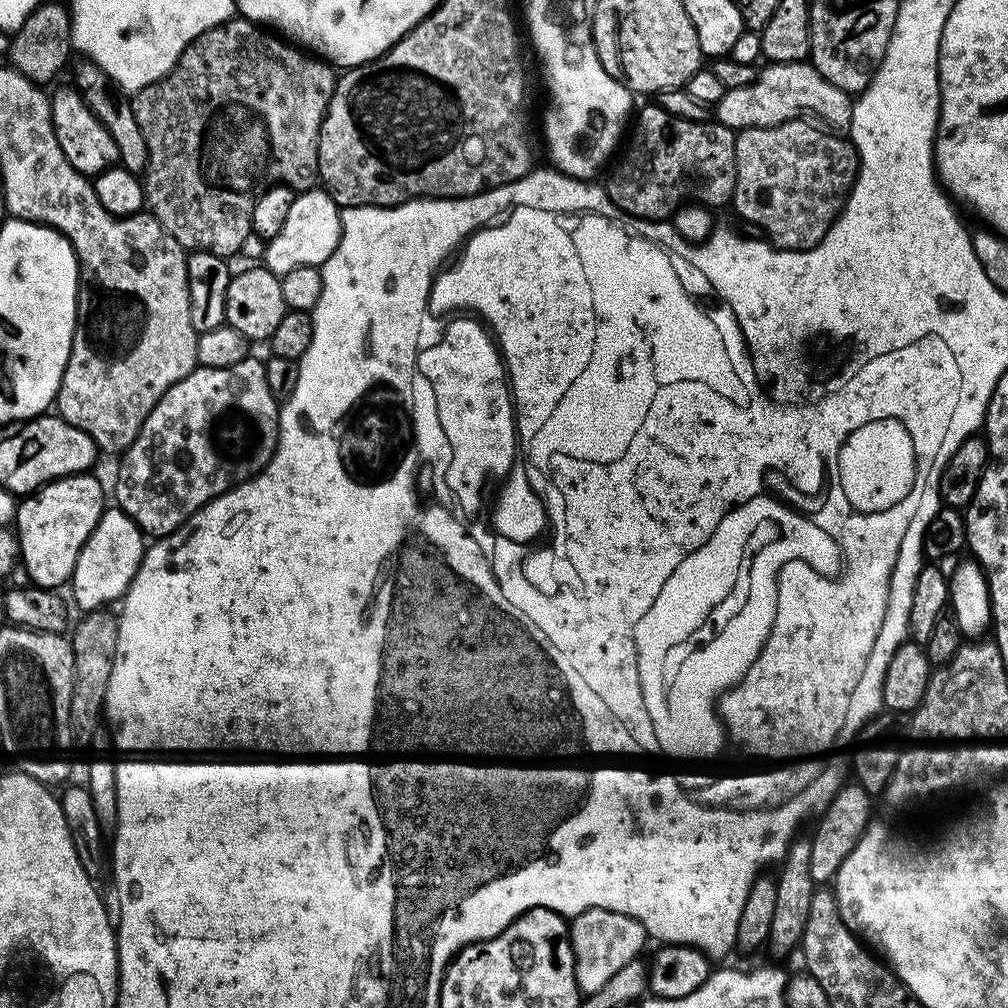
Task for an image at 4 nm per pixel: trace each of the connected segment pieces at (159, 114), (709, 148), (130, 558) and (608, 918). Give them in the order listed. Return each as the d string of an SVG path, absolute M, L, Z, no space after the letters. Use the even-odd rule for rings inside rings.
M243 18L225 20L224 23L203 32L194 42L190 42L190 46L186 46L186 50L180 55L178 62L171 68L167 76L163 76L156 84L138 90L131 97L134 118L138 118L138 130L142 130L142 138L146 138L148 166L143 173L142 183L146 208L150 215L185 250L213 252L225 258L232 258L232 255L235 257L239 253L242 242L246 242L246 238L253 235L254 206L267 188L284 184L299 194L317 187L320 175L318 170L320 127L324 121L326 110L330 106L330 98L334 94L338 79L337 73L335 71L332 73L332 71L334 68L329 61L317 58L315 55L293 46L287 39L273 34L267 27Z
M656 102L639 112L622 148L624 172L614 173L606 183L617 209L639 220L664 222L681 204L695 202L713 210L727 205L736 185L736 132L719 122L678 118Z
M118 506L105 507L98 526L90 534L86 546L82 546L76 569L70 581L71 599L84 608L85 613L108 606L111 600L119 601L132 584L134 574L144 557L145 533Z
M591 908L575 916L570 924L570 935L576 959L576 981L584 994L602 990L602 986L606 986L626 962L641 955L640 947L646 941L644 927L637 920L605 908Z

